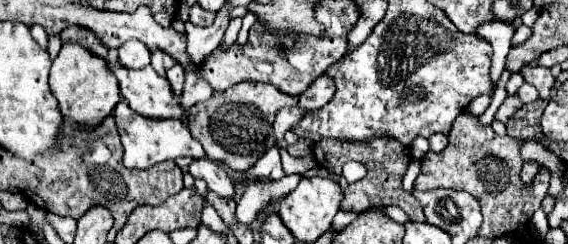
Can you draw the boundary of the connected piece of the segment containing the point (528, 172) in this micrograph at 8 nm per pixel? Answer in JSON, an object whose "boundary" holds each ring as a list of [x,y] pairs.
{"boundary":[[[525,162],[523,170],[521,170],[521,182],[525,186],[533,184],[533,180],[535,180],[535,176],[537,176],[539,170],[541,170],[541,164],[537,164],[537,162]]]}

